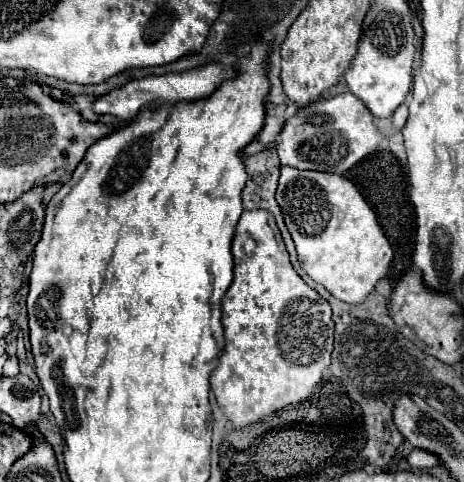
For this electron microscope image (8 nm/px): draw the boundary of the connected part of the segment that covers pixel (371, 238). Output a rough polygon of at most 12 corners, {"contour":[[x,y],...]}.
{"contour":[[282,167],[302,269],[362,303],[392,247],[350,179]]}

